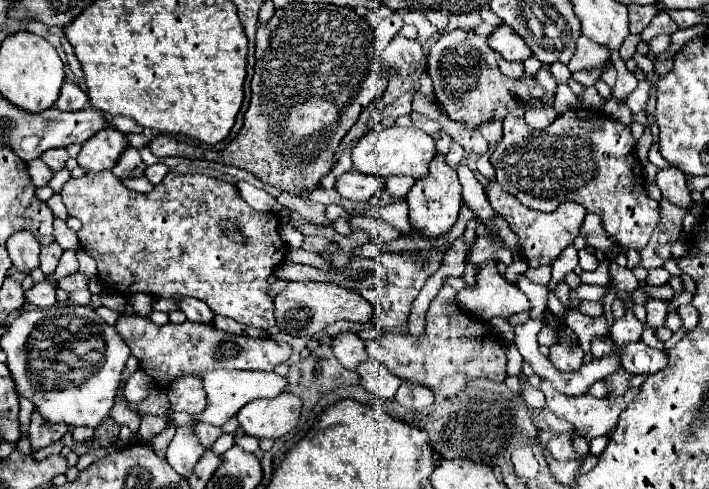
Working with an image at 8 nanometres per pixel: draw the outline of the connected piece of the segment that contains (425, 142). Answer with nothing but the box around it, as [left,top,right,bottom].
[353,126,435,178]

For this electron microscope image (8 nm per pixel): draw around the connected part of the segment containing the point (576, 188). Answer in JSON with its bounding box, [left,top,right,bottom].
[491,106,661,250]

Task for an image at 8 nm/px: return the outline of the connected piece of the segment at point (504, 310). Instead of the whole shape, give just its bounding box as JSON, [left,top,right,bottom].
[455,262,531,320]

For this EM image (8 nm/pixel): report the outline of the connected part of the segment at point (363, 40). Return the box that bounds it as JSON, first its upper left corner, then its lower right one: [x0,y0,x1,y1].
[149,4,387,194]

